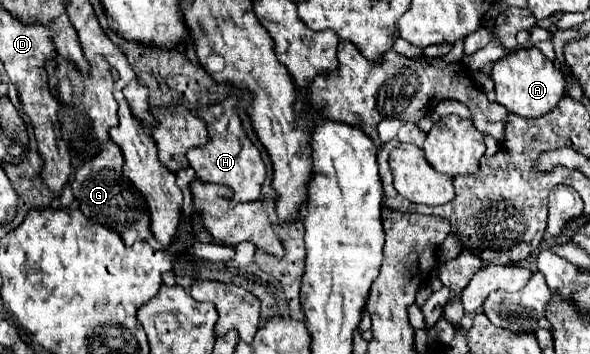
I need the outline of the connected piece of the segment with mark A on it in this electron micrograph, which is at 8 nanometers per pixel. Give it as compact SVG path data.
M536 47L520 49L508 55L506 59L496 61L492 65L492 79L496 83L496 101L510 113L520 115L524 119L538 119L550 113L564 97L564 85L566 85L560 69Z

